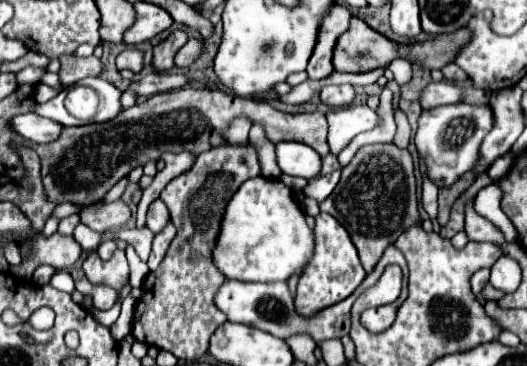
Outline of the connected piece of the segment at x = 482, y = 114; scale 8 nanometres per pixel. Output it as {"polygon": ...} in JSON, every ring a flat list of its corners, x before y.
{"polygon":[[439,105,425,109,419,119,415,135,417,151,425,157,427,173,437,185,451,185,461,173,467,173,479,159,479,145,483,137,493,129,495,119,489,105]]}

